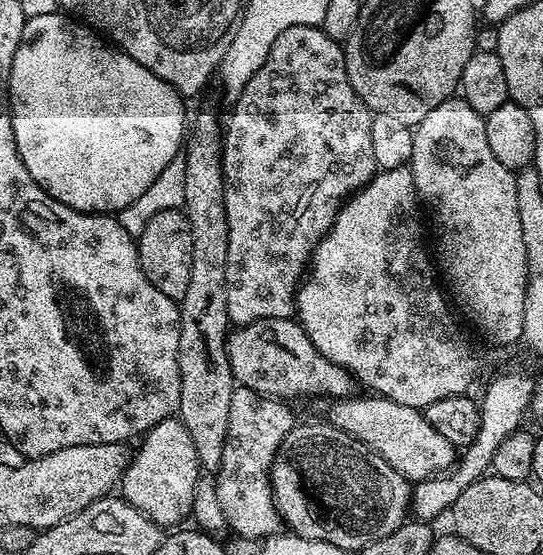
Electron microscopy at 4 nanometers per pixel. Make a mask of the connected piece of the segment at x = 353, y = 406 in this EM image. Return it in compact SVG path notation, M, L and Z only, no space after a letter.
M363 395L333 399L329 403L332 405L328 408L327 423L358 438L358 442L386 458L386 462L390 462L390 466L394 466L394 470L398 470L398 474L405 476L409 482L439 476L456 463L458 450L446 442L446 438L442 438L442 434L438 434L430 422L426 422L421 409L402 406L398 402L387 400L385 396Z

